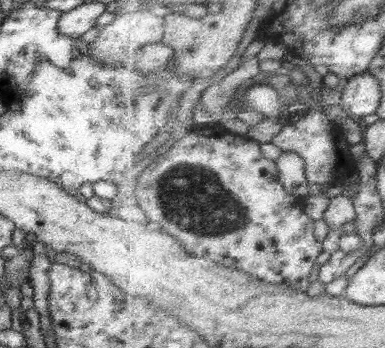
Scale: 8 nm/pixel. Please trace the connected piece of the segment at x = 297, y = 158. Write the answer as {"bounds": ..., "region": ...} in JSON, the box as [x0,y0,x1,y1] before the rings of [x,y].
{"bounds":[277,152,313,198],"region":[[[284,152],[277,163],[281,170],[282,182],[295,196],[306,198],[311,195],[313,185],[307,175],[306,159],[297,152]]]}

